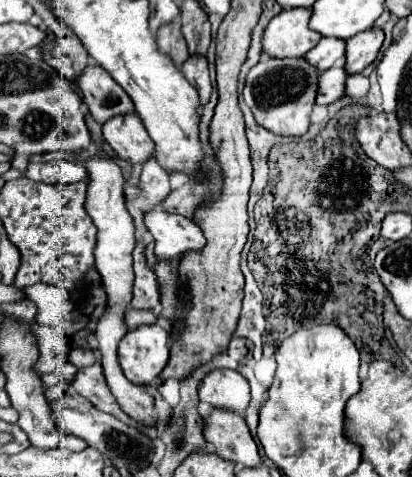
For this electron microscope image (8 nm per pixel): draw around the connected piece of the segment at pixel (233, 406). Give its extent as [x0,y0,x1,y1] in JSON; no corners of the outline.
[198,370,250,412]

